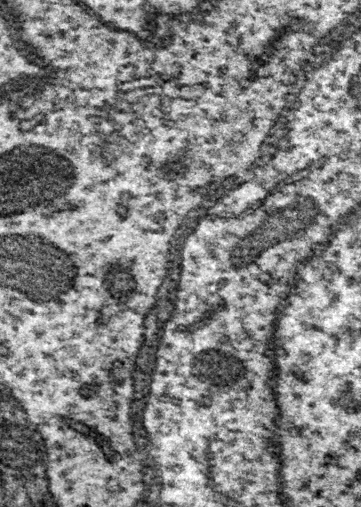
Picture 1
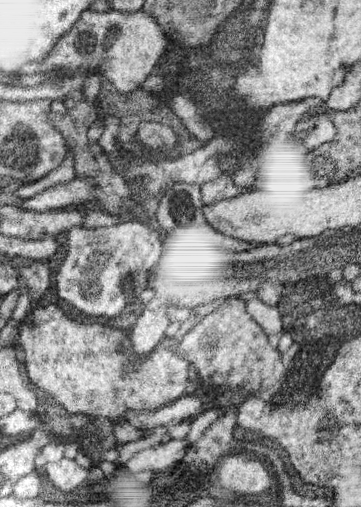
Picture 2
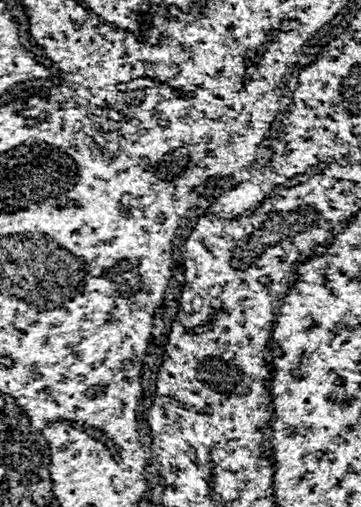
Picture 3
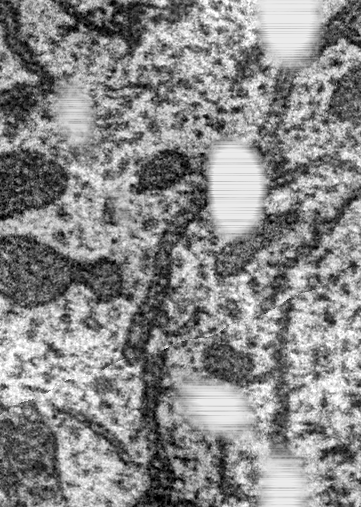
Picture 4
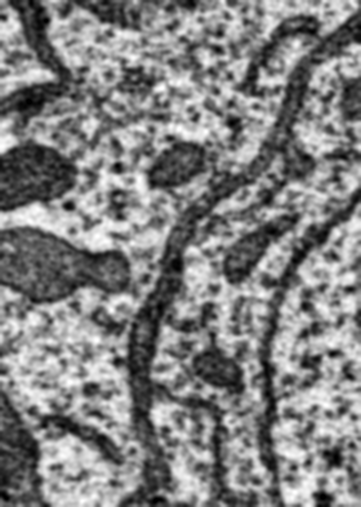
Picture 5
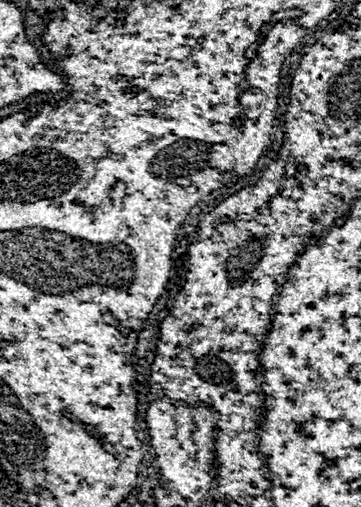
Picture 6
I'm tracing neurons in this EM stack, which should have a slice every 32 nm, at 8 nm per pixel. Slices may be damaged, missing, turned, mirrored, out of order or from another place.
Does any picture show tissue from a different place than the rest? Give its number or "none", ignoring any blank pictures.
2

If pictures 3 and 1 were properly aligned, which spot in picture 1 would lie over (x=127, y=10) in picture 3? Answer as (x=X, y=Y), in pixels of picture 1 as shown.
(x=129, y=11)

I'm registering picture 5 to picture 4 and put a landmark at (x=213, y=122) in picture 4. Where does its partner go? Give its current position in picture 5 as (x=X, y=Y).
(x=226, y=119)

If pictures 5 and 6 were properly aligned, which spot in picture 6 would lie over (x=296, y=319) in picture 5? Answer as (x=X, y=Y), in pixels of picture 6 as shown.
(x=298, y=317)

